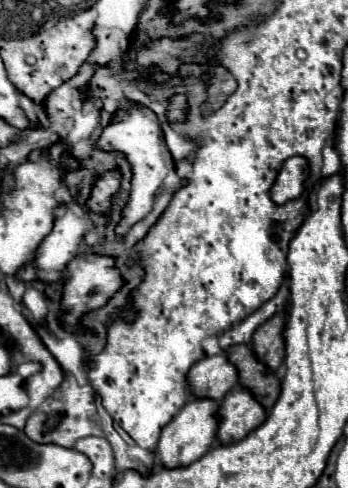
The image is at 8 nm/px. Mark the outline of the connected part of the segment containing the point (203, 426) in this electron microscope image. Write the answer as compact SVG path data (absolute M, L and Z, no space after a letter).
M195 398L189 400L177 416L173 416L173 420L163 428L161 440L157 444L157 462L163 468L187 466L199 460L215 444L215 428L219 428L219 420L215 420L215 408L219 408L217 400Z

